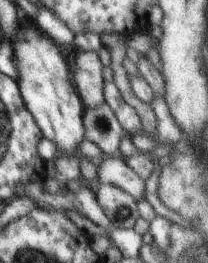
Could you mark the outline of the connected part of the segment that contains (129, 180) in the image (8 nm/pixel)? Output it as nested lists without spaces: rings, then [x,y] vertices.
[[[108,156],[100,166],[97,167],[97,177],[101,184],[114,185],[133,196],[139,201],[146,195],[146,181],[141,179],[122,160],[121,156]]]

